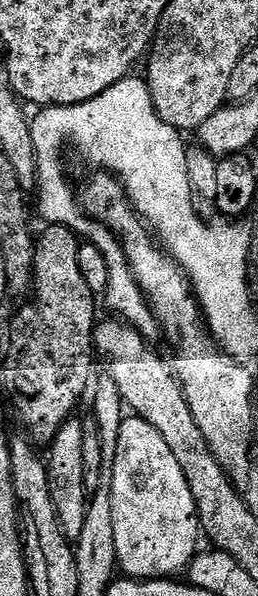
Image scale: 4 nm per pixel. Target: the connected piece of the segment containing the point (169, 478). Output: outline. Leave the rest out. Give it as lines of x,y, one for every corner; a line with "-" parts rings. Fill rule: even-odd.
130,414
120,426
120,438
116,438
116,462
112,470
112,522
116,538
116,558
123,577
136,580
165,580
178,578
187,571
200,551
198,536
203,535
202,523
198,521
196,502
192,490
188,490
188,478
180,470
168,442
164,442
160,430
140,417

